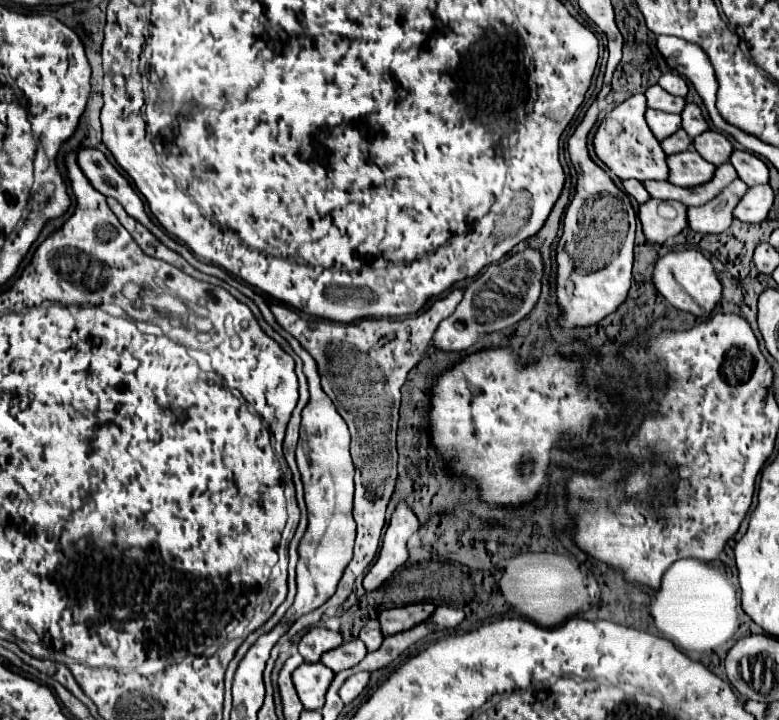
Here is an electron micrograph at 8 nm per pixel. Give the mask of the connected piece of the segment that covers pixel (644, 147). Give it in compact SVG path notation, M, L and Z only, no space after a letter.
M633 95L621 105L617 105L599 125L593 145L599 159L611 169L619 179L667 179L667 155L661 151L661 143L651 135L651 129L645 121L647 99L645 95Z

